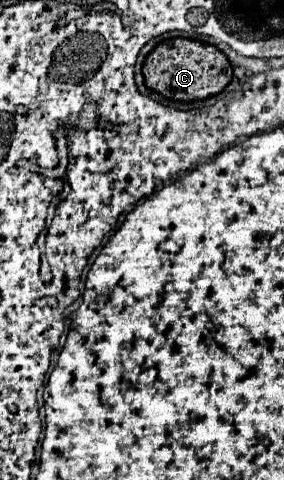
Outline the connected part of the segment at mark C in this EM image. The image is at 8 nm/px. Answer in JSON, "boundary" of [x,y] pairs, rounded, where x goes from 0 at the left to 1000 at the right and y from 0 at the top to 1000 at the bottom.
{"boundary":[[[616,77],[616,81],[567,85],[518,115],[511,135],[504,135],[504,156],[511,156],[518,181],[553,190],[581,206],[701,210],[701,206],[729,206],[729,202],[778,194],[820,160],[820,140],[799,115],[771,106],[757,94]]]}

